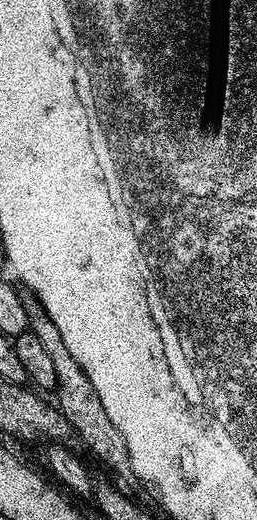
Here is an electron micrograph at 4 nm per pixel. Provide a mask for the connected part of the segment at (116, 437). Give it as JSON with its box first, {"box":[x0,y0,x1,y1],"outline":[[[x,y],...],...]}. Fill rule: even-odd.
{"box":[22,295,135,481],"outline":[[[23,295],[22,302],[26,311],[29,331],[34,332],[36,338],[40,338],[42,345],[48,349],[48,355],[52,357],[52,366],[56,366],[56,382],[58,383],[56,407],[58,411],[74,427],[74,436],[82,439],[83,446],[106,467],[111,468],[119,476],[119,478],[117,477],[119,481],[133,481],[135,474],[128,454],[128,442],[124,438],[124,434],[120,434],[120,430],[114,425],[112,418],[108,418],[108,410],[104,410],[104,402],[100,402],[88,374],[84,374],[82,367],[76,362],[76,358],[72,358],[72,354],[68,354],[68,346],[64,346],[64,338],[60,338],[60,330],[56,330],[56,326],[48,318],[37,295]]]}

